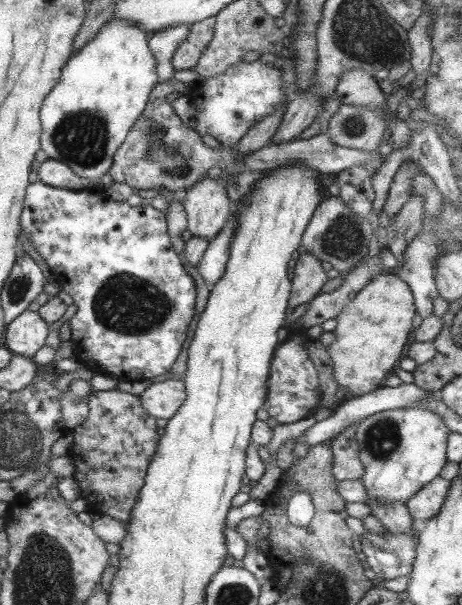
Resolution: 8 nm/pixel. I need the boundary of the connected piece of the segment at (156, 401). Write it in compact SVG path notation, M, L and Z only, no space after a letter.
M183 378L152 383L140 395L142 406L148 414L154 418L166 418L166 420L176 414L186 397Z

